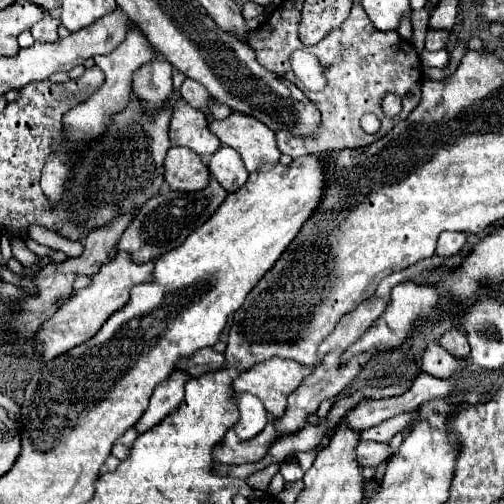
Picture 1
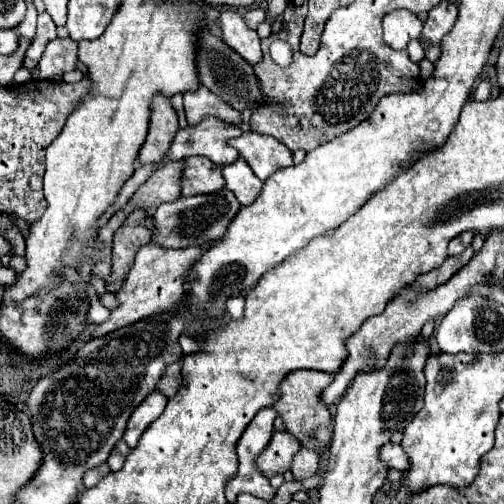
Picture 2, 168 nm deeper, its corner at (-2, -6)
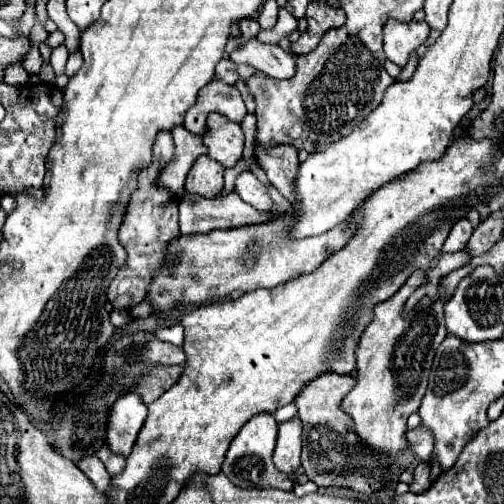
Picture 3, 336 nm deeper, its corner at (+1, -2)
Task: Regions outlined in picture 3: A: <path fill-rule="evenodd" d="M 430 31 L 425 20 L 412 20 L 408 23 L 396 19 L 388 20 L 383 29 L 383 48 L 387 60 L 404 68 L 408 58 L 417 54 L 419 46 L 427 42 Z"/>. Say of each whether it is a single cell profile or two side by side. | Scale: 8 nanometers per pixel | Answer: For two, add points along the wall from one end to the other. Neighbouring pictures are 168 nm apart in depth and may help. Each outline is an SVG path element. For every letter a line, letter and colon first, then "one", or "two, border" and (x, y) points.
A: one

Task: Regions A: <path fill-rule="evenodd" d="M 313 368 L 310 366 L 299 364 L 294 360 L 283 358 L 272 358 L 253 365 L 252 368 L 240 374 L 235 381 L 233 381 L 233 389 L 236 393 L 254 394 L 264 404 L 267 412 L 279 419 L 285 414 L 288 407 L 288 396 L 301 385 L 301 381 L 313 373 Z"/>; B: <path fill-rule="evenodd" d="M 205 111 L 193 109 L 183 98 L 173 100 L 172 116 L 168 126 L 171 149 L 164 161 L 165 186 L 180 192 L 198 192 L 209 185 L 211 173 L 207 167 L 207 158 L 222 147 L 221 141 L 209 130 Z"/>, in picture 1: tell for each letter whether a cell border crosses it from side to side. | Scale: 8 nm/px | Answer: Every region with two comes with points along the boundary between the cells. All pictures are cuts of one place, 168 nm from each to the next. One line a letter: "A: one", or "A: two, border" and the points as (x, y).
A: one
B: two, border (172, 147), (189, 147), (206, 158)

